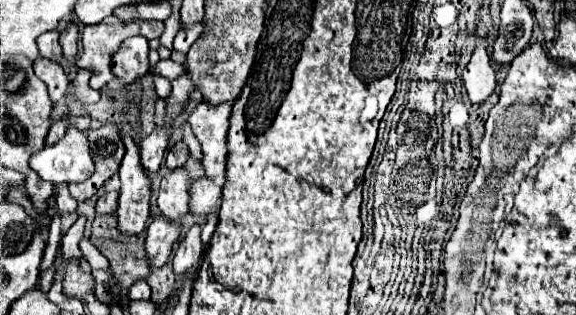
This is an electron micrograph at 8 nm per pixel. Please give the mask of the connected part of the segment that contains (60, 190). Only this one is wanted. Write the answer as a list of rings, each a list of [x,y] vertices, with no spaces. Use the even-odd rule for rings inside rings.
[[[67,184],[54,186],[53,194],[56,195],[57,205],[61,212],[72,213],[77,208],[77,202],[71,197]]]

